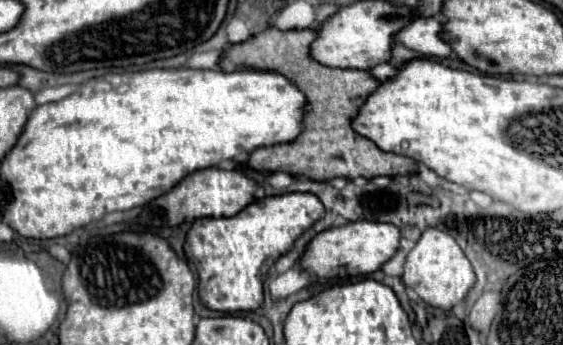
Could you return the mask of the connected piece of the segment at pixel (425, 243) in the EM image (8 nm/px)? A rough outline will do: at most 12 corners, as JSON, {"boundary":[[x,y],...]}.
{"boundary":[[427,228],[407,254],[403,284],[451,310],[475,274],[459,244]]}

